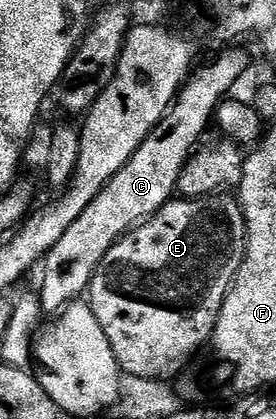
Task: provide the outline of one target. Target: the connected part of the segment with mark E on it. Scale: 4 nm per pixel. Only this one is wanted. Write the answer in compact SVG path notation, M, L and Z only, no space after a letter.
M231 193L206 195L204 199L172 198L171 202L164 205L147 222L140 223L134 231L127 232L123 238L119 239L113 245L113 249L105 255L98 270L95 271L95 275L91 278L89 302L93 313L97 317L97 321L101 321L101 329L105 329L105 337L109 337L109 345L113 345L113 353L117 357L120 368L127 375L149 377L150 379L161 379L164 381L170 380L172 378L170 375L177 374L176 376L178 376L204 350L205 344L210 340L211 334L215 331L215 326L219 320L225 297L229 293L229 289L233 285L233 281L237 277L237 273L241 269L246 256L247 222L243 216L243 209L239 205L238 198Z

